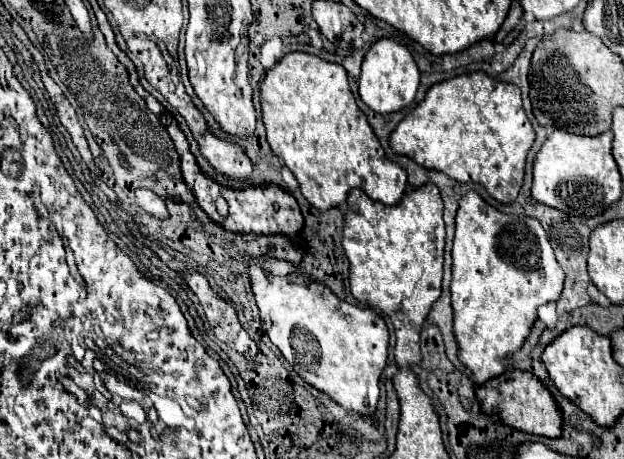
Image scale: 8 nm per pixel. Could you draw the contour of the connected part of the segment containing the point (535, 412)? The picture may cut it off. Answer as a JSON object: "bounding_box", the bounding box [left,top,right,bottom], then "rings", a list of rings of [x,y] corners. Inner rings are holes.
{"bounding_box":[475,369,561,437],"rings":[[[509,369],[493,379],[489,379],[487,385],[479,385],[475,389],[475,395],[481,403],[481,411],[485,415],[497,413],[505,423],[511,427],[533,433],[533,435],[543,435],[543,437],[559,437],[561,435],[561,409],[557,409],[557,403],[553,401],[553,395],[549,389],[533,377],[529,371],[521,369]]]}

